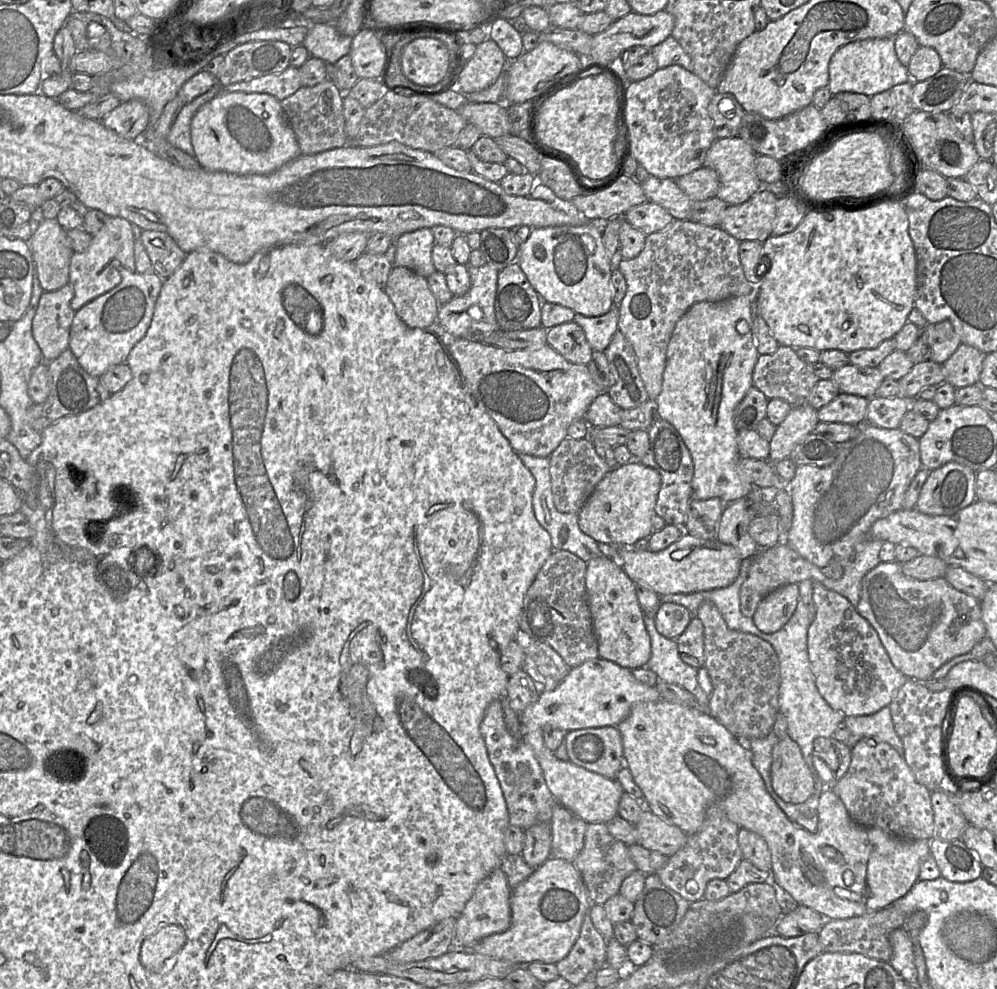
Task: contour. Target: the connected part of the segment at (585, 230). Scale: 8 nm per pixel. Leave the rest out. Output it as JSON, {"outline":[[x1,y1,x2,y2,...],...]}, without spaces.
{"outline":[[589,220,580,226,532,228,527,240,519,246,519,266,542,301,560,304,588,317,606,314,613,307,611,263,602,241,608,220]]}

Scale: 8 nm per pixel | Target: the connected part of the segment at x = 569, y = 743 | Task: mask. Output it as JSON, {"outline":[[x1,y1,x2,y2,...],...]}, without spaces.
{"outline":[[604,726,567,732,564,738,569,761,608,779,625,766,621,733]]}

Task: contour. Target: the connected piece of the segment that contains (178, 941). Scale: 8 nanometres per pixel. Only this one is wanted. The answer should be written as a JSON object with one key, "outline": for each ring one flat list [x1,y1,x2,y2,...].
{"outline":[[167,925,147,937,140,949,140,962,149,971,159,973,166,959,177,954,185,944,184,930]]}

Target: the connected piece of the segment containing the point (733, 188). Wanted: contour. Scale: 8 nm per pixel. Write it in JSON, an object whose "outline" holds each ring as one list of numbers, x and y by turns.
{"outline":[[739,136,715,139,707,151,704,167,714,169,719,177,719,189,716,197,728,205,738,205,754,195,761,185,755,168,756,152]]}

